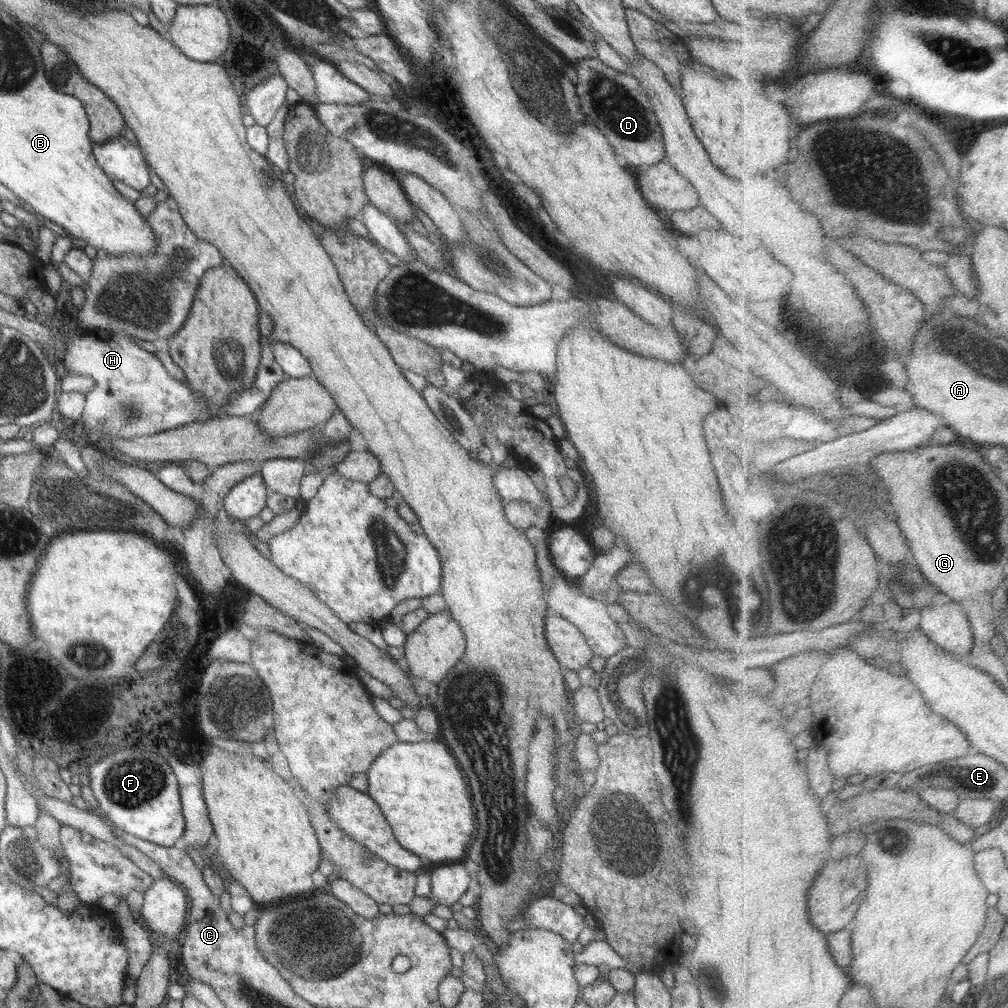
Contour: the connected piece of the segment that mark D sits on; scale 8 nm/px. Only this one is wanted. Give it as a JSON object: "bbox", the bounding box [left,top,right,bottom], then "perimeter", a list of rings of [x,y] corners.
{"bbox":[571,56,666,168],"perimeter":[[[597,56],[571,63],[577,74],[575,92],[580,97],[582,111],[608,139],[617,154],[624,156],[629,166],[644,168],[660,163],[666,156],[662,127],[653,111],[650,99],[640,81],[630,73],[618,72]]]}

